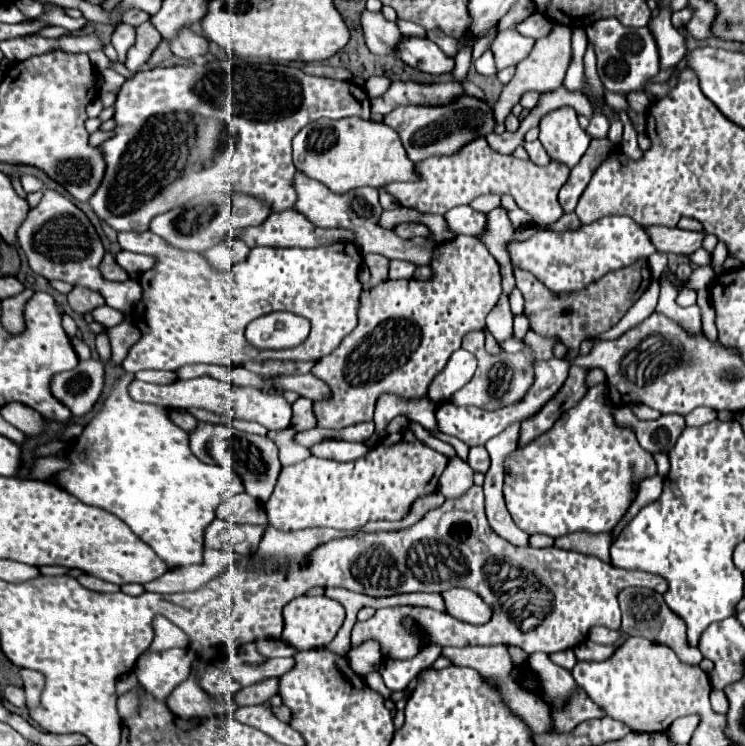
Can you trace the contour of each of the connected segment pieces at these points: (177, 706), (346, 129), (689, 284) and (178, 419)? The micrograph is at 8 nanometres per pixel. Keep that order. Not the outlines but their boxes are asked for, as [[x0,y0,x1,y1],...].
[[168,678,240,716],[292,116,418,194],[684,266,714,292],[170,410,198,432]]

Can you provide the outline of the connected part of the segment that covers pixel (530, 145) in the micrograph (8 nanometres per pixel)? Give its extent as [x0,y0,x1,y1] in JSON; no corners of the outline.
[523,140,550,166]

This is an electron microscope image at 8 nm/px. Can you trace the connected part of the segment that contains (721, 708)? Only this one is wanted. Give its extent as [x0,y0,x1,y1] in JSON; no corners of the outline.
[710,690,728,714]

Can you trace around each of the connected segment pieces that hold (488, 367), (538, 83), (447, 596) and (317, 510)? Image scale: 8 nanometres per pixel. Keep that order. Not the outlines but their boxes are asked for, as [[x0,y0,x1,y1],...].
[[452,329,558,410],[492,26,572,124],[442,588,492,624],[266,428,448,530]]

